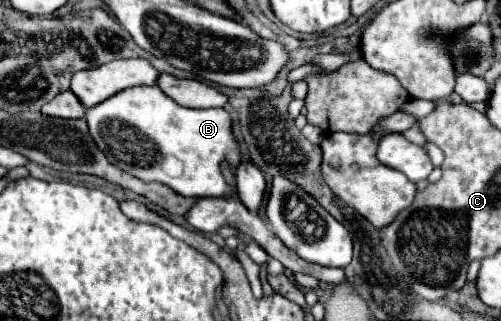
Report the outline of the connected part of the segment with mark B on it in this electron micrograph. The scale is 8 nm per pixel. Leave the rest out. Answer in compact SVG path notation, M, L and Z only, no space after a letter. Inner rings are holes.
M143 85L125 89L109 97L109 101L87 109L85 119L97 147L105 153L109 163L117 165L125 173L131 173L147 183L163 183L181 197L235 197L233 187L227 185L221 173L223 161L227 161L231 167L239 167L241 163L239 143L233 135L233 119L225 109L187 109L173 103L171 97L167 97L157 85Z

